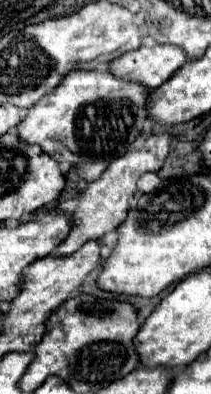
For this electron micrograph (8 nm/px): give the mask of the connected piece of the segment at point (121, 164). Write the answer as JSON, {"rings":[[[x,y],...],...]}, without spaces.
{"rings":[[[170,132],[152,134],[152,136],[148,136],[142,142],[140,148],[134,148],[128,154],[112,160],[108,164],[108,168],[104,170],[104,174],[98,180],[94,180],[92,184],[86,186],[84,196],[82,196],[78,208],[72,212],[74,228],[68,234],[66,242],[62,242],[52,254],[72,254],[78,248],[82,248],[88,240],[102,238],[106,232],[116,230],[124,222],[124,218],[126,218],[126,214],[130,210],[130,198],[138,190],[138,180],[142,178],[142,174],[146,174],[146,172],[158,172],[164,166],[166,158],[170,154],[172,140],[174,140],[174,134],[170,134]]]}

